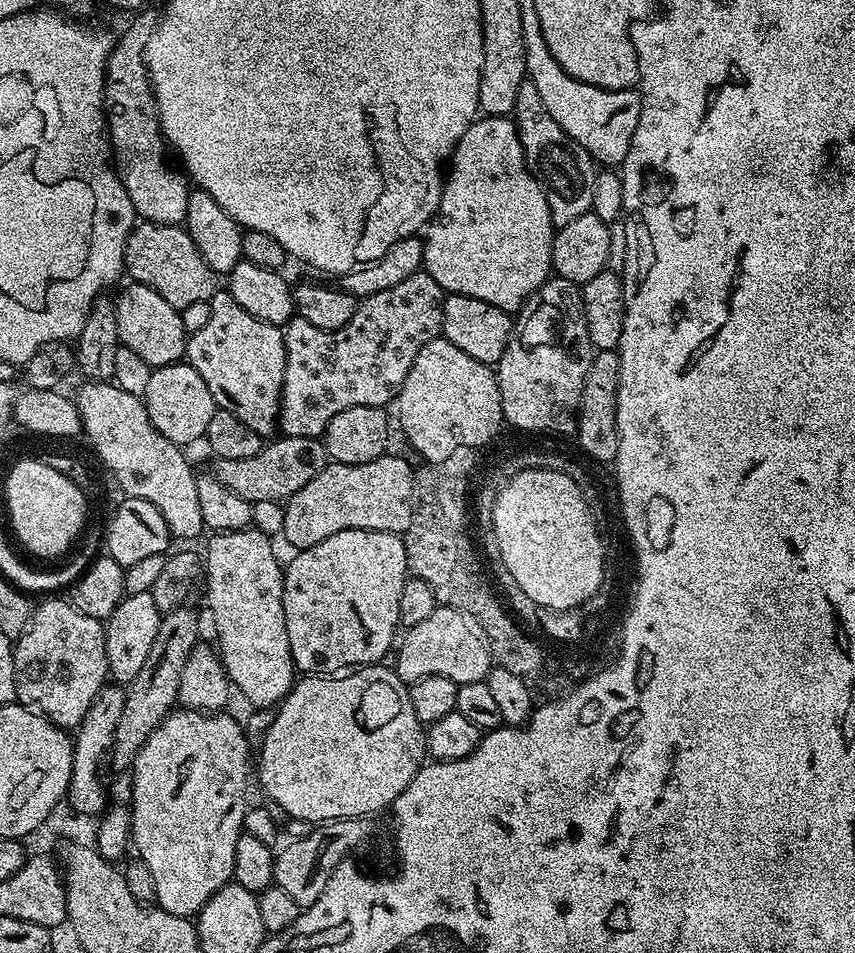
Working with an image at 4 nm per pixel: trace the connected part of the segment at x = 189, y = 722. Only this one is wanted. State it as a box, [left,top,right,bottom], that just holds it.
[130,710,250,918]

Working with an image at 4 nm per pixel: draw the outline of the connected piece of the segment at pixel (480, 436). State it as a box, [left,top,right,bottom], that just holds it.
[395,338,505,462]

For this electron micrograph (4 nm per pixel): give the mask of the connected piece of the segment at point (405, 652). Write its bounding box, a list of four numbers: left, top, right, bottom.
[395,606,494,685]

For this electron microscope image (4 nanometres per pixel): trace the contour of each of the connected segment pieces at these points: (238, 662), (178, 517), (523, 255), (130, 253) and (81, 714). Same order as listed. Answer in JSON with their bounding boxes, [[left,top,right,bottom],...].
[[202,527,294,709],[75,382,205,540],[423,116,554,314],[124,223,218,310],[14,598,109,730]]

